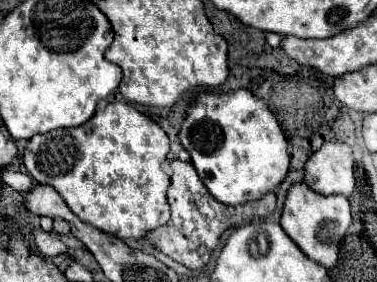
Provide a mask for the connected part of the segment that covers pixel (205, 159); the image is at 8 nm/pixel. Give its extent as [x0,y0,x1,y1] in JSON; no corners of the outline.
[179,90,289,206]

